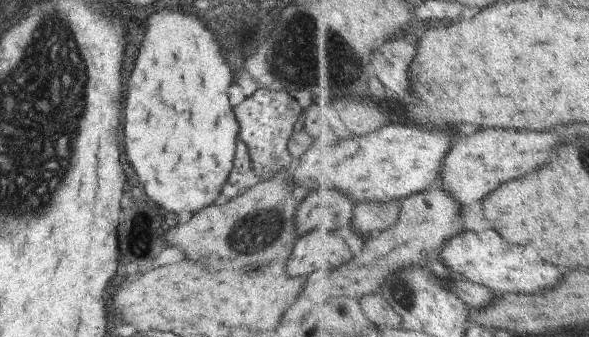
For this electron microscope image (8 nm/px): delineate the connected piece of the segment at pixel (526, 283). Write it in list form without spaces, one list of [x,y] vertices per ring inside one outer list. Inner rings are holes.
[[[495,229],[483,233],[461,231],[445,241],[438,259],[454,276],[464,276],[475,284],[483,285],[495,293],[539,294],[552,289],[561,280],[557,266],[541,260],[537,250],[511,246]]]

